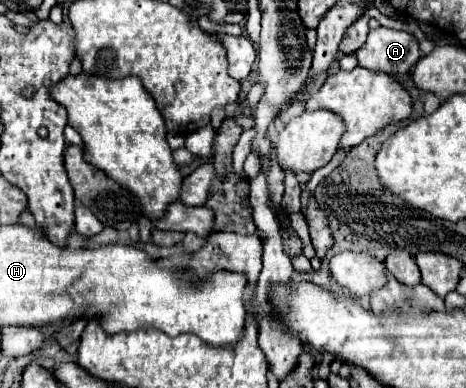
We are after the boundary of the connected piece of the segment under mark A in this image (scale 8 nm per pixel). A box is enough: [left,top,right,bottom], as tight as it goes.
[354,27,420,75]

